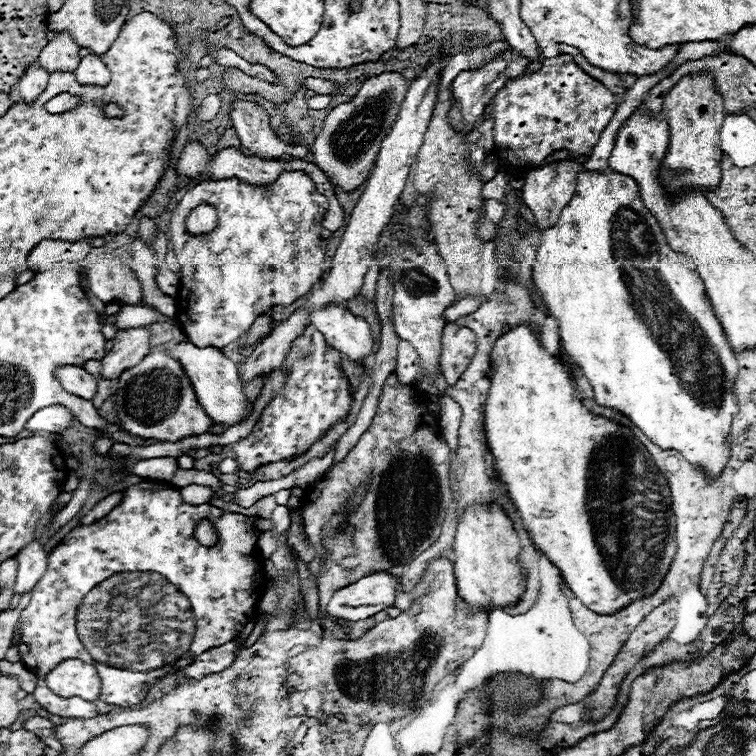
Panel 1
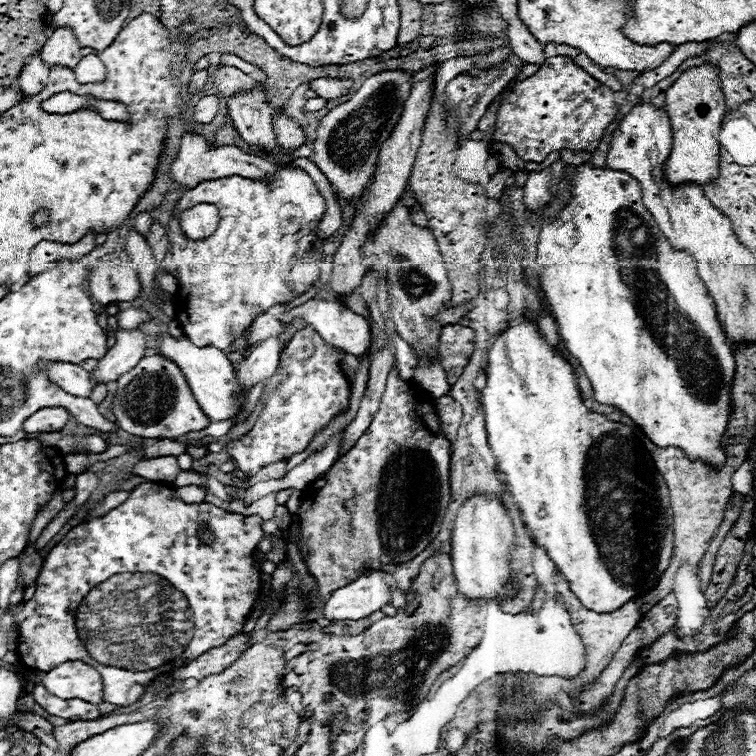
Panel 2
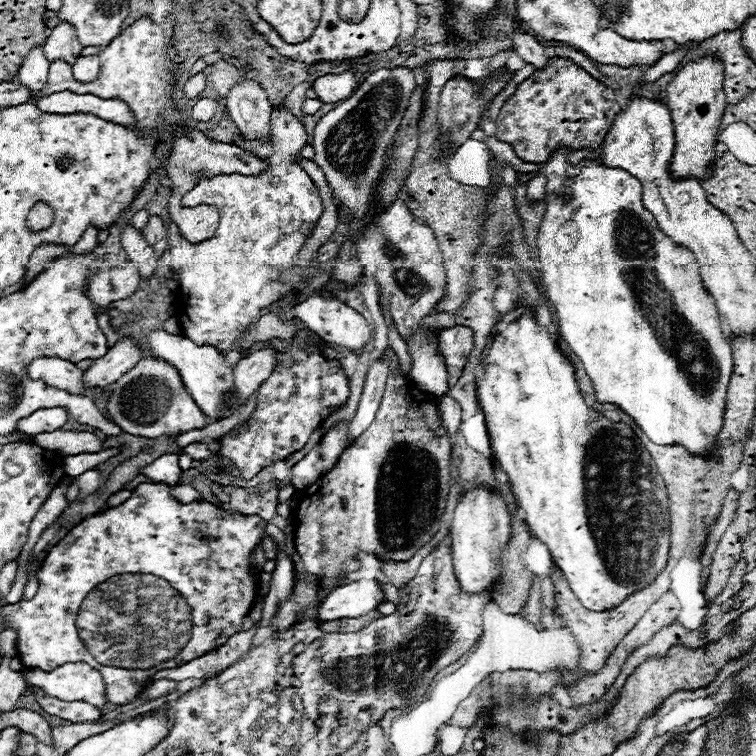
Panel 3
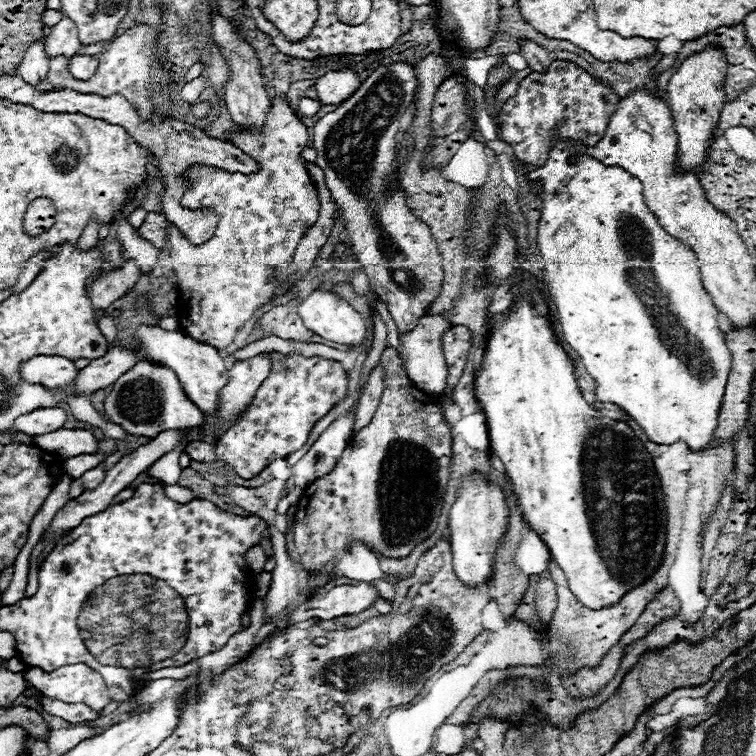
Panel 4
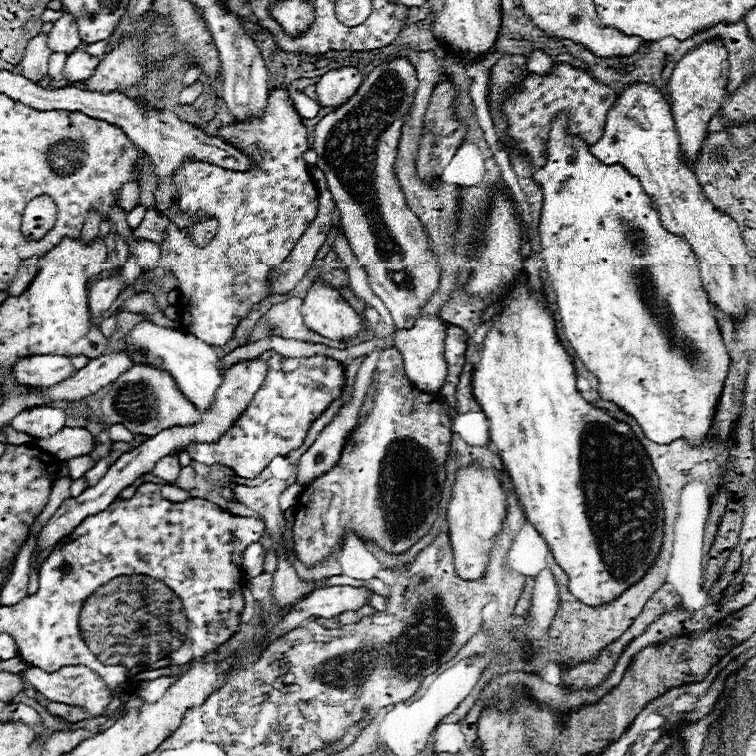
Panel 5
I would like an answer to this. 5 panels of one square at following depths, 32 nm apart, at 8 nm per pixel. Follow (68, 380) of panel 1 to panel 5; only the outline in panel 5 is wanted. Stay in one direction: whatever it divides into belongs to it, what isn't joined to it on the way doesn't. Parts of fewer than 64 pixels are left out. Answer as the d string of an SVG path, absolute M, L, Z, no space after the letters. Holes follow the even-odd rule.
M30 356L24 360L18 360L14 366L16 380L20 384L36 384L36 386L56 386L64 382L66 378L72 378L76 374L76 368L70 364L66 356Z

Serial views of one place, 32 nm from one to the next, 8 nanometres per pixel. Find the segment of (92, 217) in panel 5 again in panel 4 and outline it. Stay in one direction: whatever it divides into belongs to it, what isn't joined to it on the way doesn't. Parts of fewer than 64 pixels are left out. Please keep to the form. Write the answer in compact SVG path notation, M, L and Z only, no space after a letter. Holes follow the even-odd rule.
M90 220L88 222L88 226L84 228L84 232L82 232L82 236L80 236L80 240L78 240L78 248L80 250L86 250L86 248L94 248L96 244L98 244L98 222L96 220Z

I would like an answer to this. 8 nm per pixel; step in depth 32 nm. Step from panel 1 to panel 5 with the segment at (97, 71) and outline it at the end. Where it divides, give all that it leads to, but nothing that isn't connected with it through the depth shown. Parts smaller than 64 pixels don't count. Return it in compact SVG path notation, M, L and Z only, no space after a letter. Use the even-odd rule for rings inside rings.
M74 52L72 56L68 56L68 62L66 62L66 76L70 78L70 80L88 80L92 74L94 74L94 70L96 70L96 66L98 66L98 62L100 62L100 58L98 56L90 56L90 54L86 54L86 52Z

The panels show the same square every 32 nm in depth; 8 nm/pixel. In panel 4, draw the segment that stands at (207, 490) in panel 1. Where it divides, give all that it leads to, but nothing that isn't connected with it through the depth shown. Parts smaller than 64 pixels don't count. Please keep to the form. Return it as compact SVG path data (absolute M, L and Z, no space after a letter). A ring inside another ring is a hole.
M178 484L176 486L166 486L166 496L180 502L180 504L186 504L186 502L198 498L190 488L184 488L184 486L178 486Z

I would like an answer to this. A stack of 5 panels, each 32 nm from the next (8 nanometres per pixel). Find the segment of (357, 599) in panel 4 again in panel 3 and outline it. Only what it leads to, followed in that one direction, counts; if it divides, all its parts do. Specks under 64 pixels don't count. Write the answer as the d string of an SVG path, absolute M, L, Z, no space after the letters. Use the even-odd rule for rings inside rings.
M356 580L330 590L316 606L316 614L322 620L358 618L376 610L380 602L388 602L382 590L382 580Z

